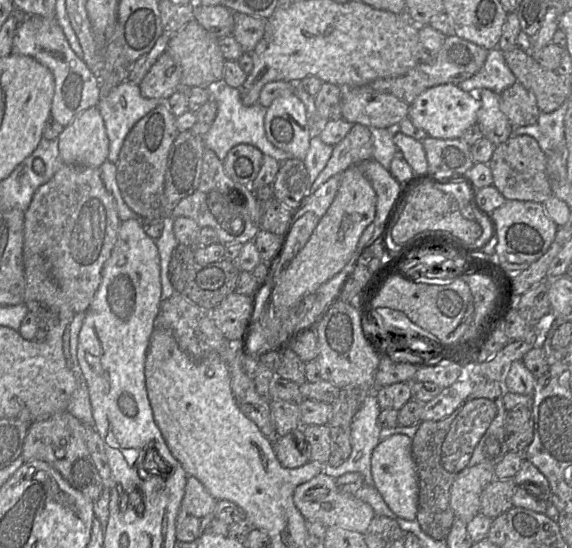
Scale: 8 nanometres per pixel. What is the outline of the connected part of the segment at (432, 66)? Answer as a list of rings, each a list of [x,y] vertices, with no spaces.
[[[456,35],[448,36],[432,62],[419,63],[403,76],[377,79],[368,85],[378,92],[392,94],[407,104],[411,104],[421,93],[431,87],[441,84],[459,85],[474,76],[484,65],[487,53],[488,50]]]

